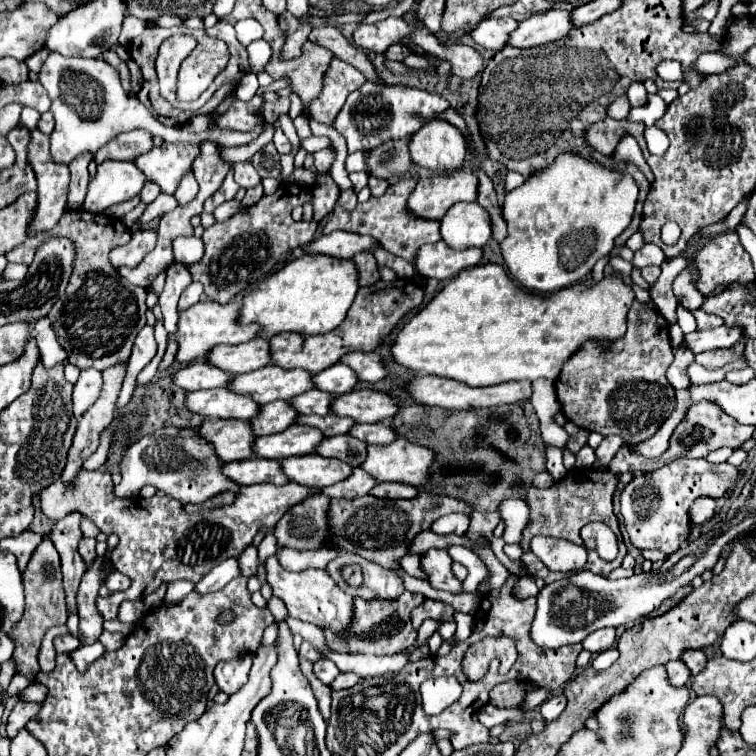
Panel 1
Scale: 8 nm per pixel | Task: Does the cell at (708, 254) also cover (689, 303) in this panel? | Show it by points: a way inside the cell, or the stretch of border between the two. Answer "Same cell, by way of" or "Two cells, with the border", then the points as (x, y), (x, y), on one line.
Two cells, with the border (690, 265), (695, 266), (698, 269), (700, 276), (698, 277), (698, 280), (695, 281), (696, 288), (705, 296)

